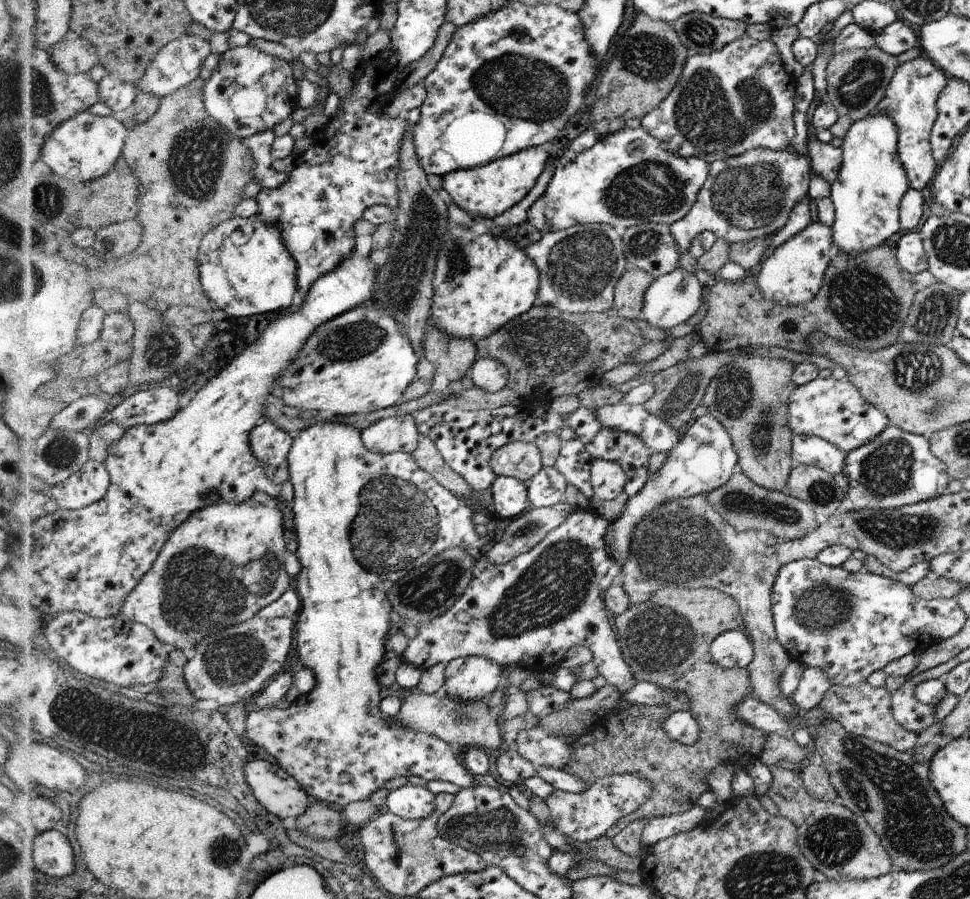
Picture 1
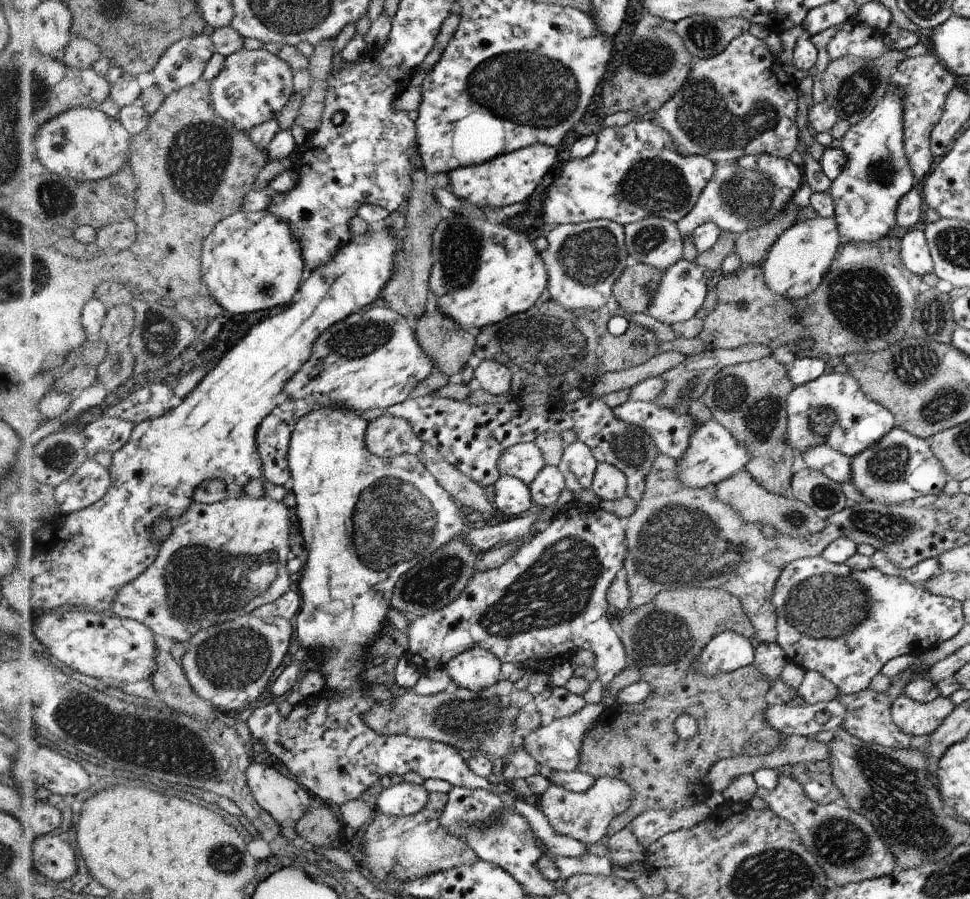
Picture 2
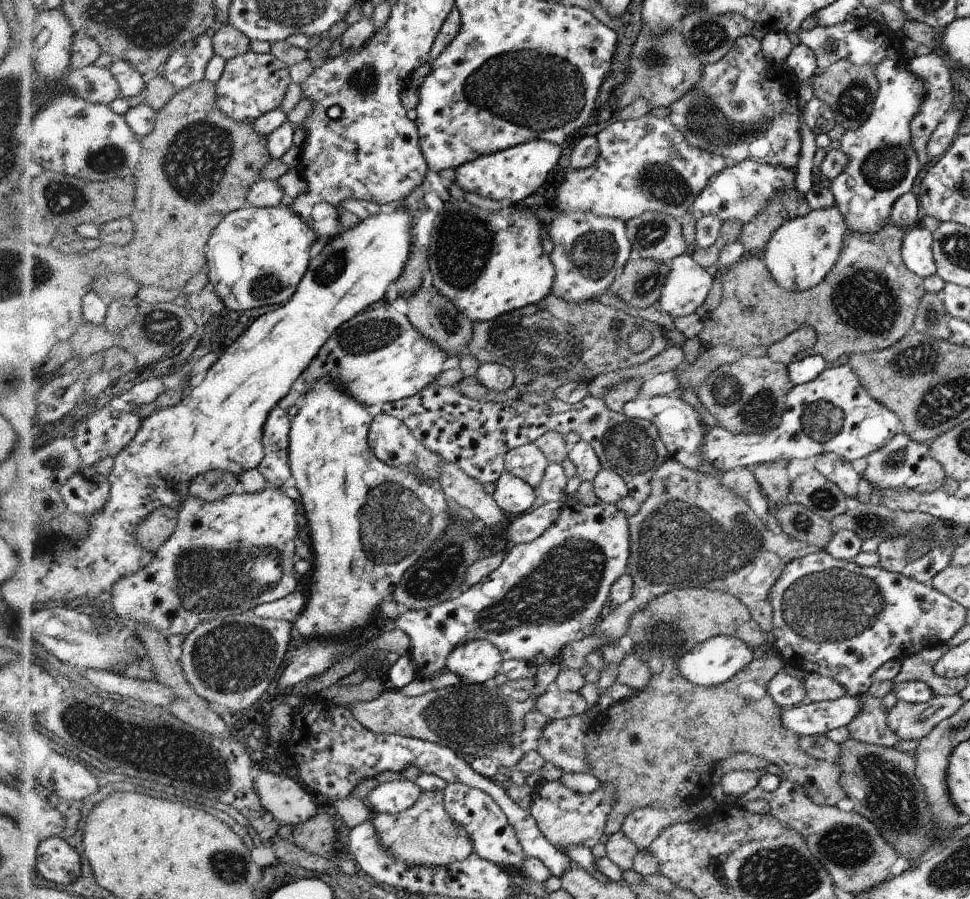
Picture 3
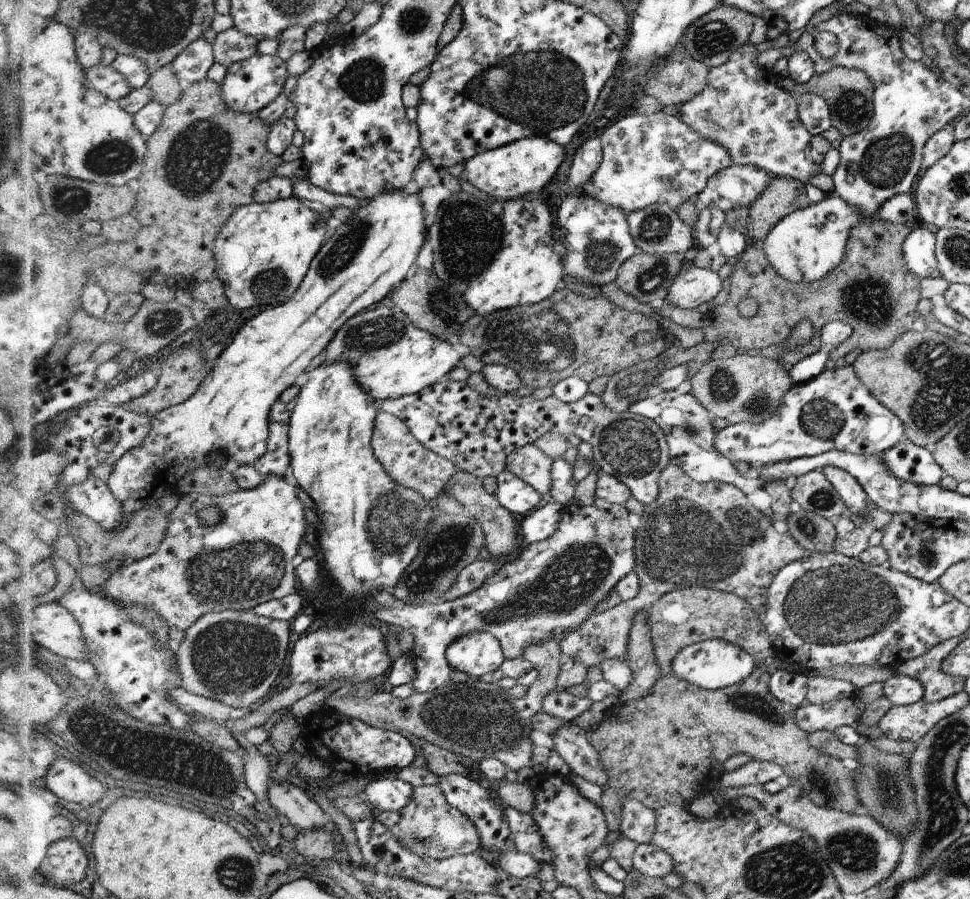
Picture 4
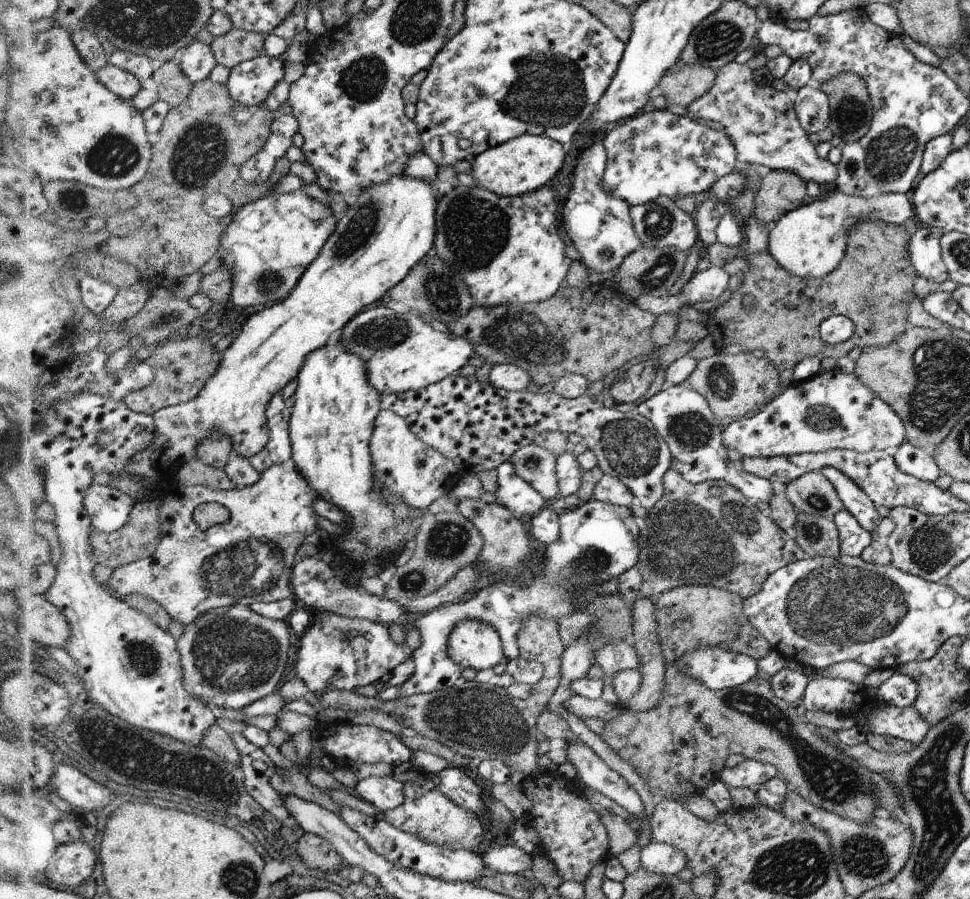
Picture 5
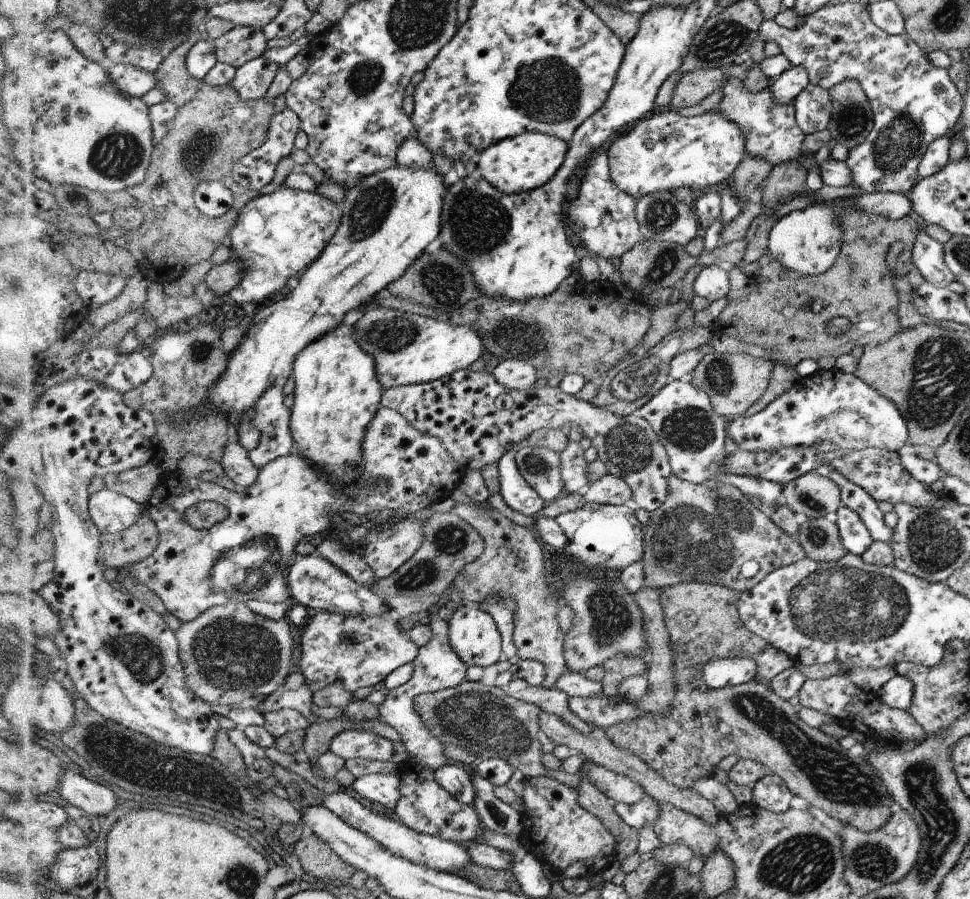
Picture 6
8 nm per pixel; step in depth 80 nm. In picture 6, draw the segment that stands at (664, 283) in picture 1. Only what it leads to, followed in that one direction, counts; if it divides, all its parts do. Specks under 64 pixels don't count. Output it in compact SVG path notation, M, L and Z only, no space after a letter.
M710 265L704 267L695 278L692 290L696 295L707 298L711 302L726 296L730 290L727 266Z

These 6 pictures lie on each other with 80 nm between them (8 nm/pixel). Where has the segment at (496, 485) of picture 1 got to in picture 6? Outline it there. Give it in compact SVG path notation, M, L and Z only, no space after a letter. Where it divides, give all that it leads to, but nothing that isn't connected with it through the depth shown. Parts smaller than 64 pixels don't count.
M520 445L508 451L498 461L499 493L512 510L535 518L541 514L547 501L537 493L518 470L517 461L515 460L515 452L518 450L518 446Z

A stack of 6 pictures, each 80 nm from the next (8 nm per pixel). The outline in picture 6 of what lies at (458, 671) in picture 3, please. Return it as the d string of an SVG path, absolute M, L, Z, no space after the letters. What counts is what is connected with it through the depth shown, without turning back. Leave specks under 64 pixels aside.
M464 601L449 621L452 650L467 667L500 661L500 636L495 620L478 603Z

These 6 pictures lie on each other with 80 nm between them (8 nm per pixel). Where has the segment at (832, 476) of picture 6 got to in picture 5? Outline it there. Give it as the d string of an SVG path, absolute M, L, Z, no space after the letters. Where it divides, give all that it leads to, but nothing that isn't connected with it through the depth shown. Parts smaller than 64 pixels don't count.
M824 467L821 469L826 477L837 489L838 496L845 501L846 510L871 534L881 522L881 517L876 511L876 505L869 499L869 496L861 487L846 476L841 469Z

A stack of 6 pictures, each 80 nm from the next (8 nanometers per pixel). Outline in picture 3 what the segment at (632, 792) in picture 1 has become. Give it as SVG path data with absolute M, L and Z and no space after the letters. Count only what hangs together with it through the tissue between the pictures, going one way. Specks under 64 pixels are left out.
M544 781L532 790L532 803L528 812L536 820L538 829L550 844L563 851L568 845L579 844L592 849L604 834L608 815L615 804L617 790L604 785L592 793L572 792L561 781Z

